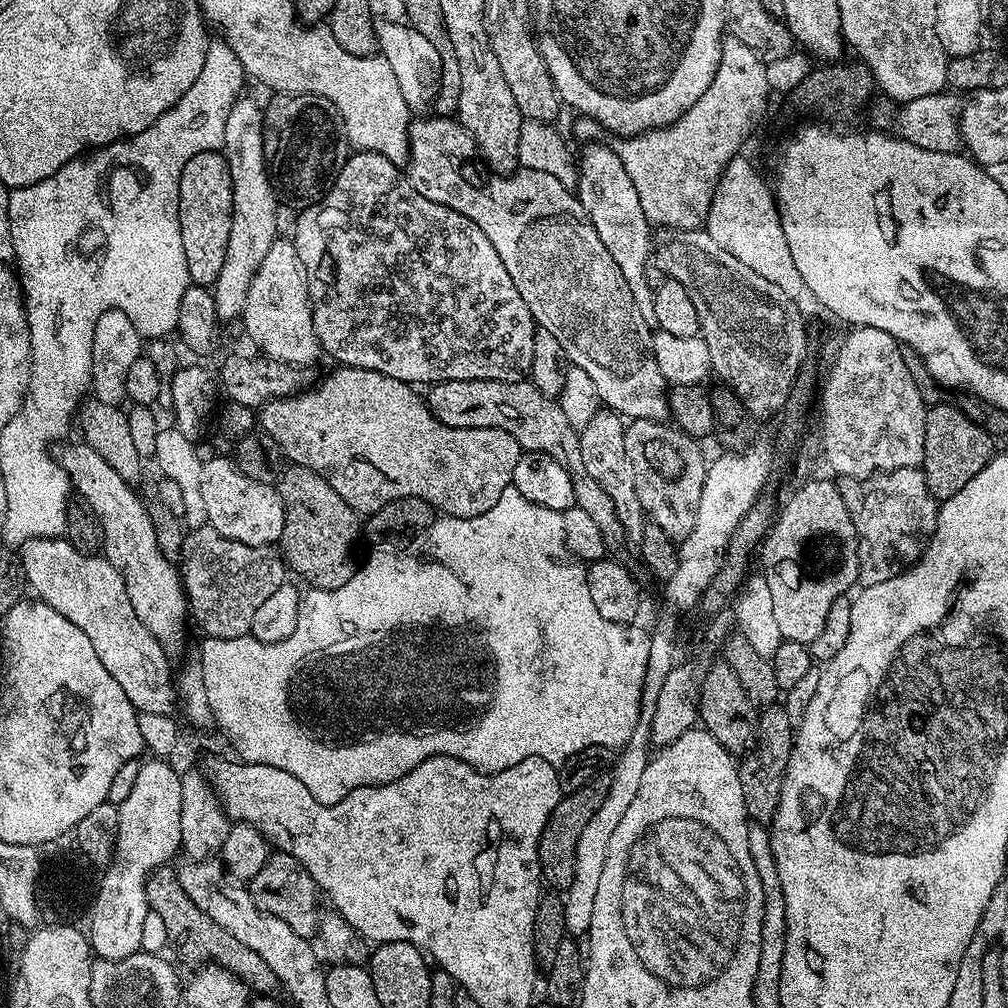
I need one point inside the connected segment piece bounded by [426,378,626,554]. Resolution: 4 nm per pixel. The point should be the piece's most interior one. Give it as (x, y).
(536, 421)

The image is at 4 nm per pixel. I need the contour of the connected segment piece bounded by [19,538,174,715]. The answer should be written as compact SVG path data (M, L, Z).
M47 538L40 540L30 540L23 545L19 553L20 563L24 566L24 578L29 589L32 588L37 597L43 600L62 618L70 618L86 638L94 645L94 650L98 653L98 662L110 670L110 678L122 686L126 693L126 698L136 707L137 713L149 712L150 714L166 715L173 711L172 696L174 700L174 672L168 669L169 653L164 651L164 647L138 622L138 614L134 614L134 606L130 606L130 594L126 594L124 576L120 569L115 568L109 560L104 559L100 554L89 554L80 552L64 538Z

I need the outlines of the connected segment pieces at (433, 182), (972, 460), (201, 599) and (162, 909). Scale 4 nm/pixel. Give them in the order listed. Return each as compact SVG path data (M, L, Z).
M429 115L427 118L416 118L411 121L408 130L410 151L408 153L406 175L414 186L414 190L418 190L418 194L430 198L430 202L438 202L442 206L446 206L450 210L454 210L458 214L470 218L478 226L478 230L482 230L482 234L486 234L486 238L490 238L490 246L494 246L494 250L498 250L498 258L502 258L502 266L506 266L510 278L514 278L514 286L518 286L518 294L522 294L522 302L526 302L526 306L530 310L533 320L536 321L539 327L550 330L550 334L554 334L554 338L558 338L558 346L562 346L565 357L567 357L575 367L586 370L586 374L590 374L590 382L594 382L599 403L603 405L605 409L611 410L621 417L631 418L632 420L667 421L670 416L668 410L670 384L665 380L662 371L659 370L655 362L655 354L652 349L652 337L654 332L650 327L650 321L646 318L642 318L642 310L638 310L638 302L634 302L634 294L630 294L630 286L626 286L626 278L622 276L622 270L618 266L618 262L614 262L614 258L612 258L606 250L606 245L602 242L602 238L598 238L598 230L594 230L594 226L590 222L586 210L580 205L577 193L573 191L573 189L563 185L554 174L523 167L508 175L493 175L491 177L493 180L488 180L485 184L475 184L475 182L464 173L464 167L467 166L468 159L470 159L472 155L474 157L477 155L477 146L472 140L472 135L465 130L459 119L448 119L449 117L447 115Z
M936 404L924 414L924 459L922 471L930 494L938 502L949 500L978 470L982 470L998 451L997 441L985 428L978 426L957 406L953 404Z
M212 529L212 548L204 548L204 552L212 552L212 556L204 556L204 568L196 568L192 560L200 560L200 548L196 548L196 536L190 532L185 535L184 545L180 547L178 570L184 582L184 595L188 598L191 619L208 638L238 638L251 633L254 614L258 606L278 590L286 582L286 565L284 557L272 546L248 546L242 542L234 542L218 530Z
M165 866L155 868L152 875L148 877L148 906L151 912L159 914L162 923L166 926L169 945L177 948L188 960L193 960L193 965L203 966L209 962L218 965L220 968L230 970L236 976L237 980L247 984L249 989L256 994L264 994L272 987L277 987L278 981L276 975L250 950L250 946L242 946L234 934L230 934L228 928L218 926L210 914L206 914L182 890L180 878L175 867Z

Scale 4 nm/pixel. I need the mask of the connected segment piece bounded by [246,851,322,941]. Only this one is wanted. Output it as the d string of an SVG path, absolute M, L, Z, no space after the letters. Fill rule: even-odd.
M273 851L268 857L266 866L254 874L254 878L247 881L246 890L252 896L254 906L266 914L274 914L274 918L282 918L294 934L311 941L317 935L322 919L320 904L316 901L318 889L316 883L310 878L310 874L294 858L285 852Z

